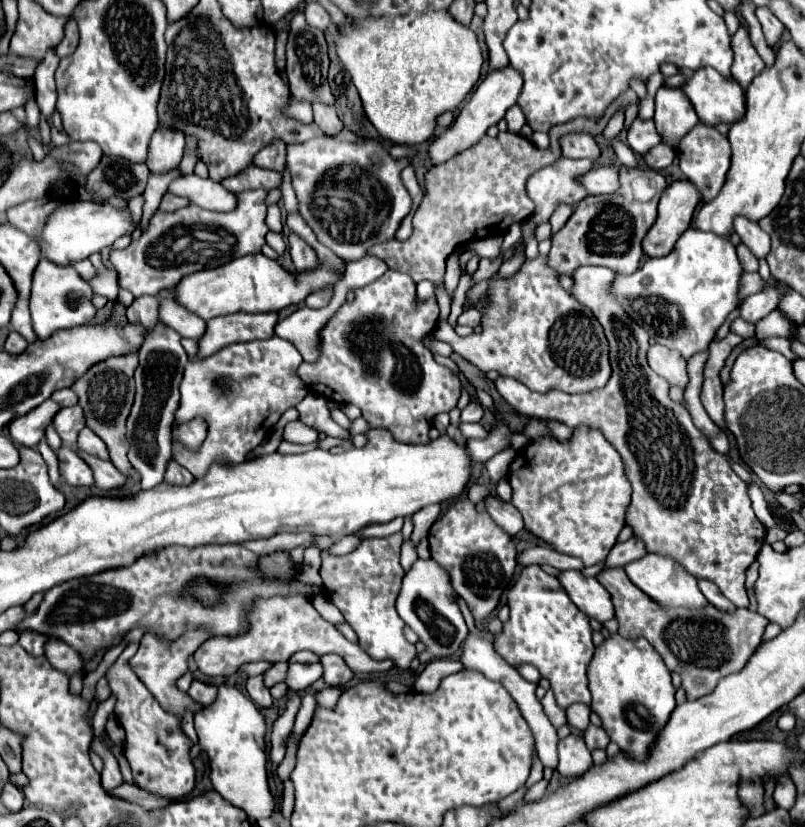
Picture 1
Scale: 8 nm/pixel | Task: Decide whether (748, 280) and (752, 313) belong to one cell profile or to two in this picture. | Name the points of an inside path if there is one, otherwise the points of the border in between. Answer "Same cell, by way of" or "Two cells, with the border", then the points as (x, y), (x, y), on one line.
Two cells, with the border (740, 301), (743, 301), (748, 295), (756, 294), (757, 292), (762, 292), (763, 290), (766, 290), (766, 287), (768, 287), (768, 282)

